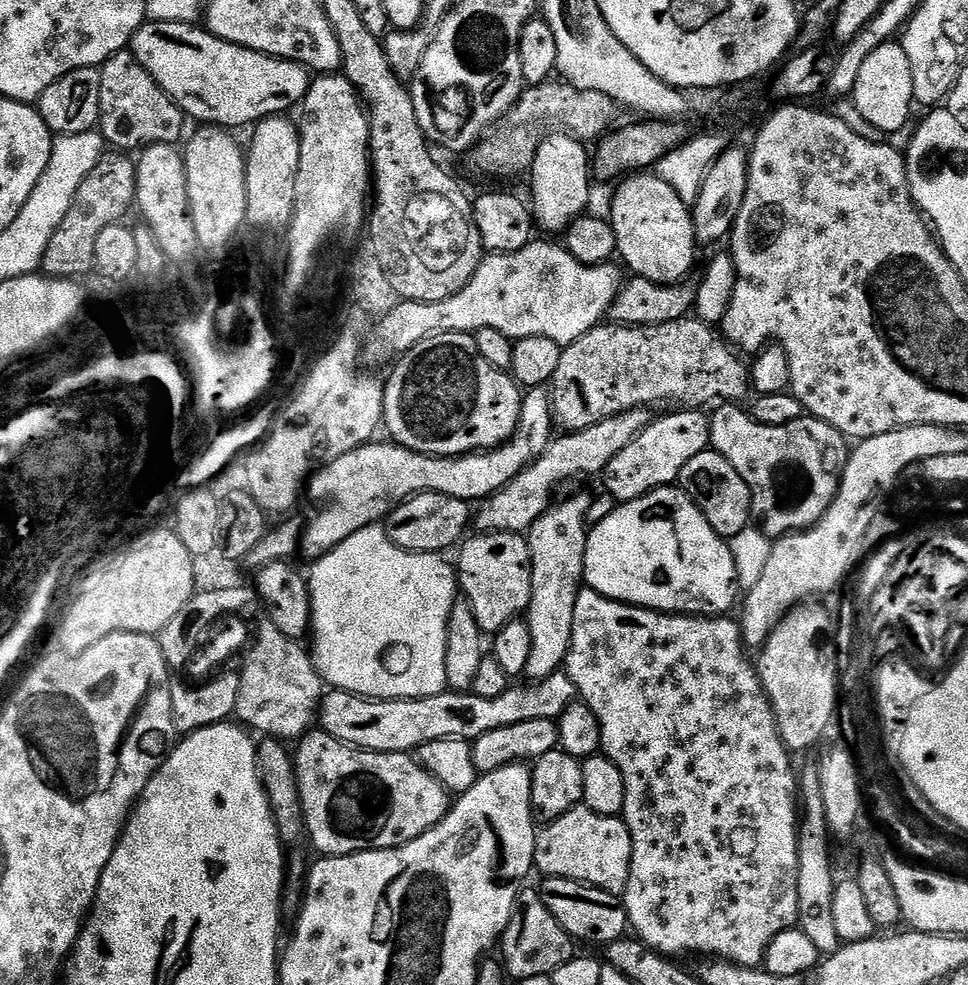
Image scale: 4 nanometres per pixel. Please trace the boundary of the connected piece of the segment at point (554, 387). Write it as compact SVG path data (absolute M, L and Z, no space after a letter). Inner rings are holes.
M695 318L654 326L601 322L561 351L550 385L552 415L564 432L581 432L606 418L671 400L692 410L716 399L740 402L750 392L750 364L743 358L713 325Z

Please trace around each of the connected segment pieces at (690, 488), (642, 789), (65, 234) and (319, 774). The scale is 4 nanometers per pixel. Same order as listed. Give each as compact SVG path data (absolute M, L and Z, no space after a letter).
M709 450L690 458L690 462L682 466L678 484L698 506L706 522L710 522L710 526L725 540L731 542L738 534L742 534L742 530L750 527L753 519L750 486L746 486L742 474L738 474L738 470L734 470L734 466L730 466L722 454Z
M584 586L581 587L578 594L578 602L574 602L574 630L572 631L572 641L570 642L570 650L566 661L566 671L568 677L576 686L579 699L588 704L590 710L594 710L594 714L598 714L598 724L602 726L603 755L612 760L614 766L618 766L618 770L622 770L622 774L626 778L626 806L622 813L622 819L630 830L632 838L632 862L630 864L630 878L626 882L626 890L622 899L635 939L642 941L647 948L652 948L661 956L669 958L697 955L696 957L729 960L747 968L759 968L764 963L764 955L770 946L770 942L774 942L774 938L778 938L778 934L782 934L787 928L797 927L800 918L798 914L798 842L800 841L798 835L798 772L797 769L792 769L793 757L780 737L780 731L776 725L776 712L772 709L772 703L768 701L768 695L765 694L764 688L760 684L760 673L757 665L753 661L752 664L748 661L750 652L744 643L744 635L740 633L739 623L735 619L728 619L732 618L727 615L686 616L670 612L653 612L650 608L637 608L635 604L624 604L620 600L611 600L602 594L598 594L592 588Z
M109 151L87 175L74 196L70 211L62 220L61 226L50 238L50 245L43 255L41 269L45 275L55 279L77 279L95 269L95 243L106 226L121 223L125 214L133 207L136 196L136 165L122 152Z
M312 730L300 737L294 748L294 763L296 766L296 781L300 791L300 801L304 811L304 826L307 839L312 839L314 847L320 851L321 857L325 856L349 856L355 852L373 852L383 848L397 848L430 830L434 825L440 824L442 818L446 818L450 807L450 793L447 788L443 788L434 777L432 777L420 763L415 755L407 752L371 752L365 748L354 748L351 744L343 744L340 740L323 730Z

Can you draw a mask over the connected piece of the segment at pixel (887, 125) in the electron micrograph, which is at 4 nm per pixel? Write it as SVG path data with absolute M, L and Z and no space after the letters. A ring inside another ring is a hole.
M889 42L878 46L866 63L862 65L862 74L858 74L854 101L860 116L868 124L873 124L880 132L900 132L908 124L914 97L912 95L912 71L910 58L906 58L903 43Z

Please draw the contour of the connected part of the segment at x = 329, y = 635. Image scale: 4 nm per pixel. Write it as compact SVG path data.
M373 526L358 530L346 542L342 542L334 550L320 557L311 565L312 573L307 573L306 579L310 598L312 599L312 626L310 629L310 656L316 659L319 679L325 685L342 692L353 692L369 700L413 700L433 696L448 688L446 678L446 638L448 637L448 619L452 616L452 608L458 599L458 577L455 567L444 561L445 557L438 552L411 552L402 550L387 534L383 527Z

